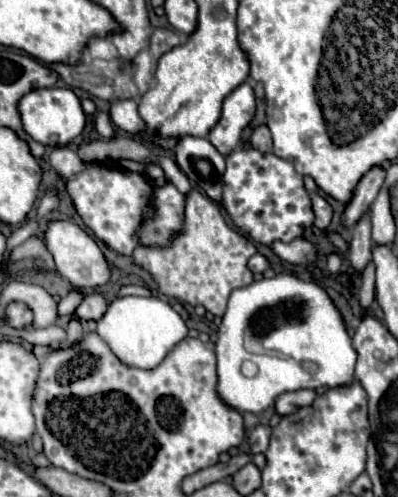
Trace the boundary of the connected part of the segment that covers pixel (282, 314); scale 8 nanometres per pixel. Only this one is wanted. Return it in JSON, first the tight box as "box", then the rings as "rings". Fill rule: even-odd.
{"box":[217,273,357,413],"rings":[[[281,273],[273,279],[261,279],[247,287],[235,289],[229,297],[227,311],[223,315],[219,333],[217,333],[217,375],[219,397],[233,409],[245,413],[263,413],[275,403],[275,399],[285,391],[297,389],[321,389],[321,387],[339,387],[353,381],[353,369],[357,353],[351,345],[351,337],[343,325],[341,313],[329,299],[329,295],[311,281],[303,281],[295,275]],[[251,361],[257,367],[253,377],[243,375],[243,363]]]}

